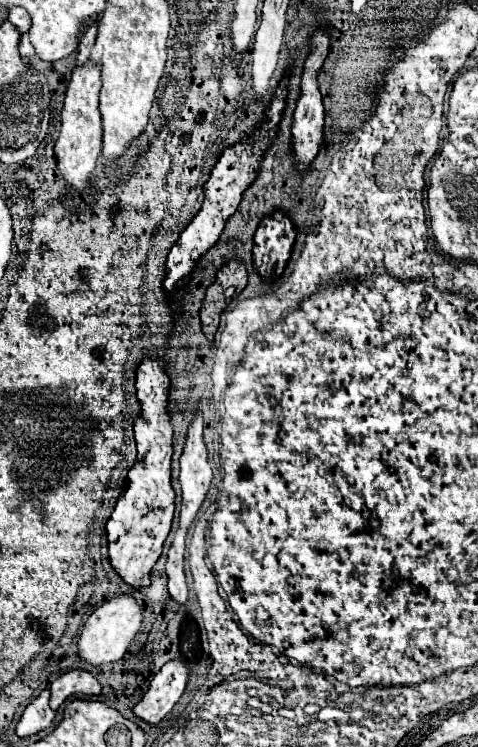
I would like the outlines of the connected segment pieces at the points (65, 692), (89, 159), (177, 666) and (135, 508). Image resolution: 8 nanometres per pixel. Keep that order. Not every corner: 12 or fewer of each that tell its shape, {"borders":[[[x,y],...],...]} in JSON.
{"borders":[[[70,670],[50,684],[56,712],[68,698],[98,696],[100,684],[86,670]],[[100,66],[74,68],[58,170],[84,190],[102,152]],[[172,660],[154,676],[150,690],[132,708],[158,726],[180,700],[188,664]],[[136,372],[138,460],[106,522],[108,558],[134,588],[170,532],[170,376]]]}

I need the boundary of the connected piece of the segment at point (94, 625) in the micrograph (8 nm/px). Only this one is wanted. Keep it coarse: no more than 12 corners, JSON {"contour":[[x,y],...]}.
{"contour":[[132,596],[88,616],[78,638],[92,666],[122,660],[142,626]]}

